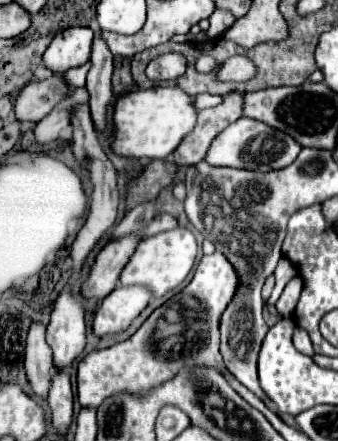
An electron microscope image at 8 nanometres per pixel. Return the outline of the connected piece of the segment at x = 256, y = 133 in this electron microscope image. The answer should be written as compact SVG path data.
M240 117L236 123L232 123L224 133L220 133L214 141L212 147L206 155L206 161L212 165L220 167L236 167L236 169L254 169L254 171L272 171L272 169L282 169L294 163L298 157L302 145L294 141L290 135L284 131L278 131L262 121L250 119L250 117Z

